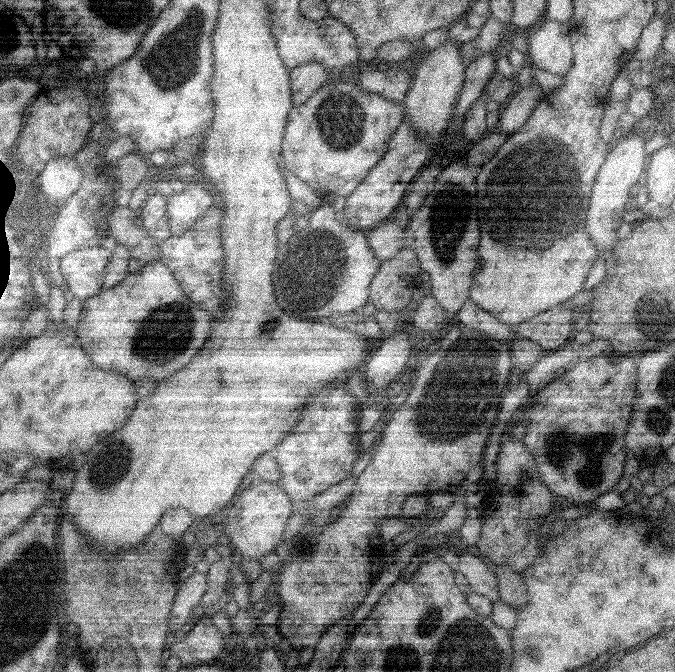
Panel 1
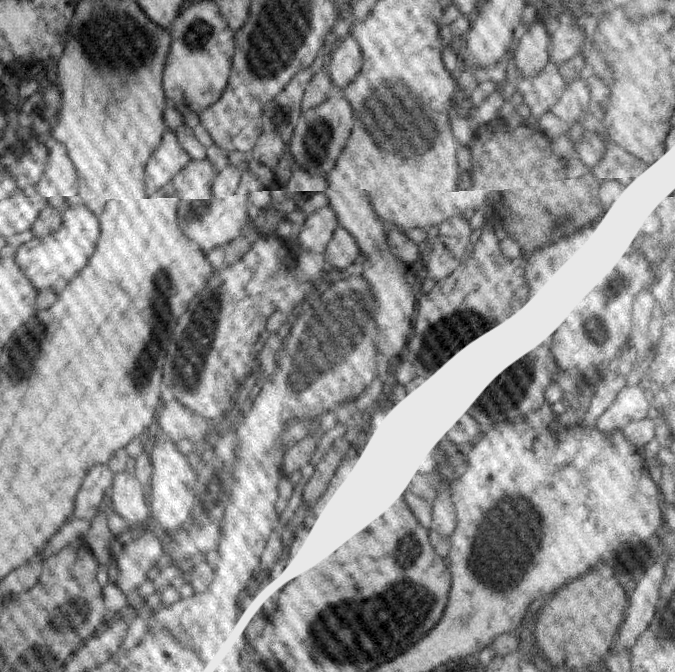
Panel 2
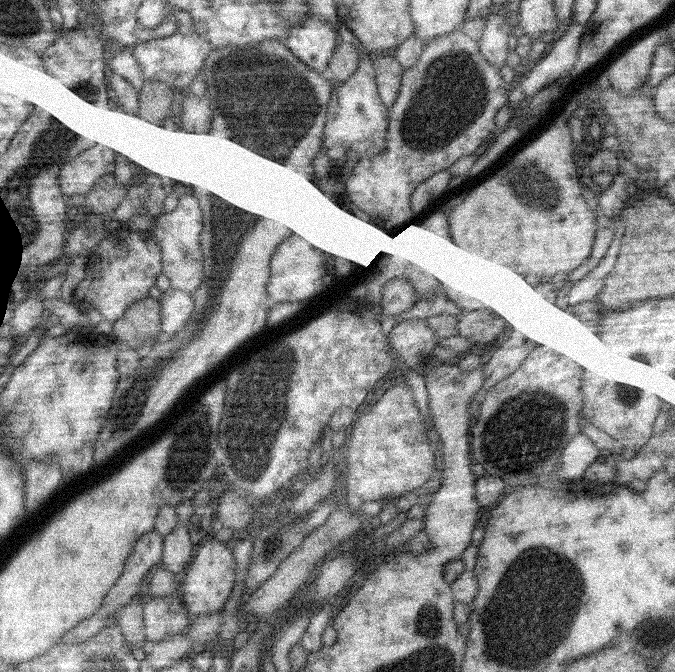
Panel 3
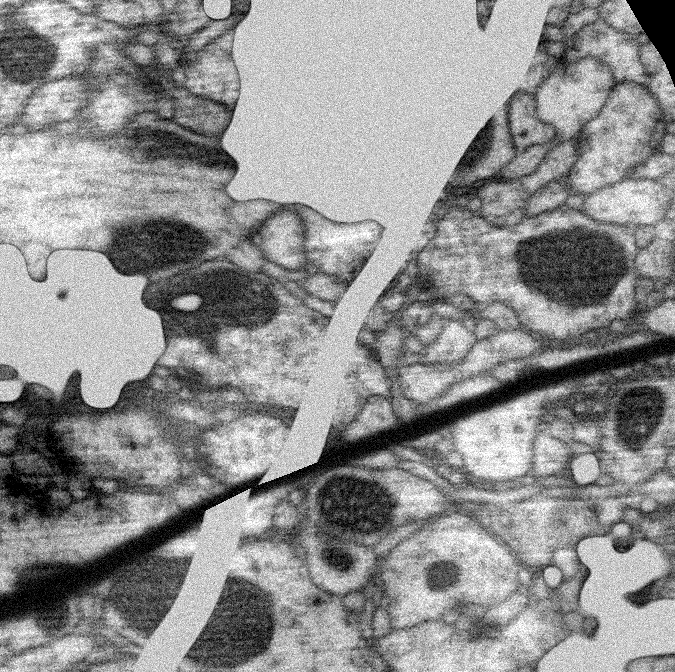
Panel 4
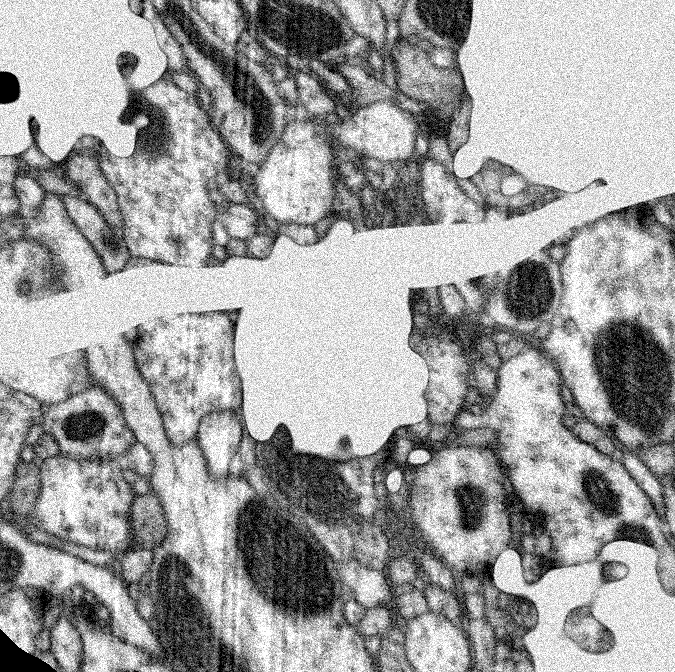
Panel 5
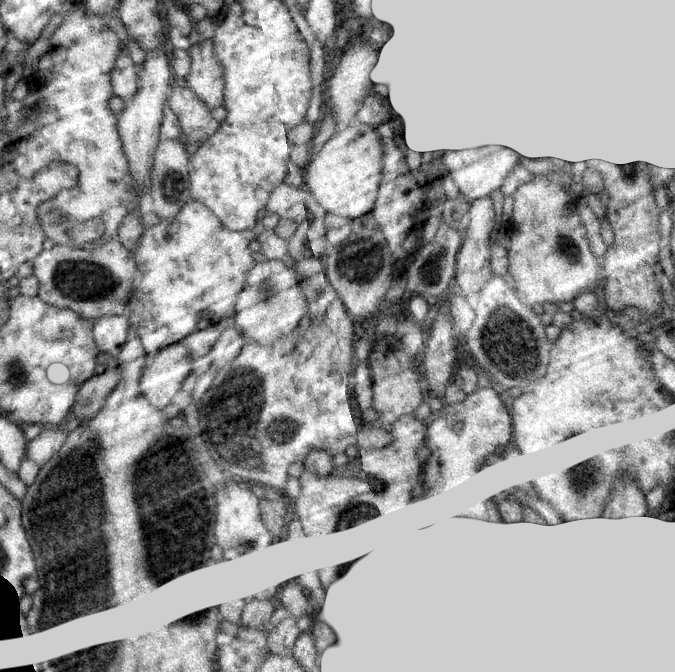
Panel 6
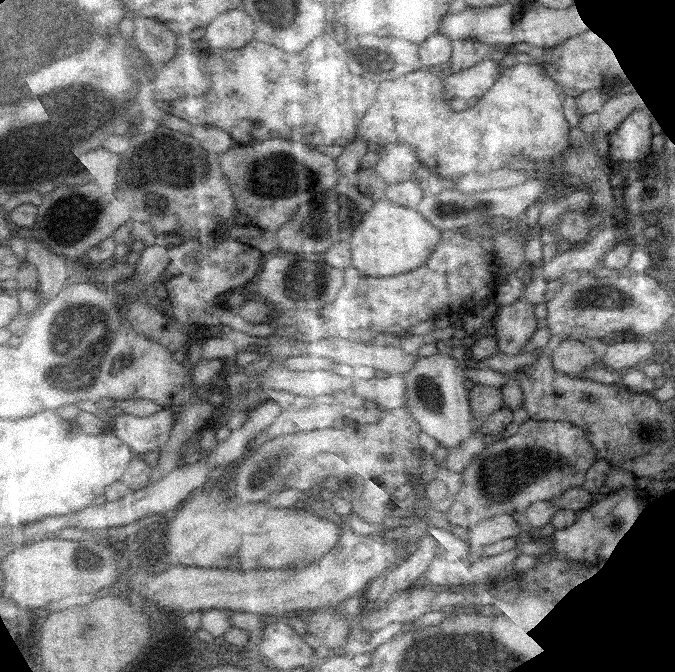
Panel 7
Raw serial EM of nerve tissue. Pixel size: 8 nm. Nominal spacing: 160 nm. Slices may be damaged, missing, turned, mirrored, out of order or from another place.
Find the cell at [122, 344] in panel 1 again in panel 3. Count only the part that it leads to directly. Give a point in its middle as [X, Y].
[176, 304]

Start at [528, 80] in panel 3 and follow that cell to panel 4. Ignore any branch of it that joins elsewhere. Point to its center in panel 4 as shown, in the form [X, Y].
[557, 270]

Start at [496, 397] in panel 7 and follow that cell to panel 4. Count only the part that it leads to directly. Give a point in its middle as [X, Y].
[531, 529]

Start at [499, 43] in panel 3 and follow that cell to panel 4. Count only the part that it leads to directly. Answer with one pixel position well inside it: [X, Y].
[655, 260]

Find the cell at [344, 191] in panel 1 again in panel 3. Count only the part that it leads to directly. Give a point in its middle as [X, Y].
[357, 122]

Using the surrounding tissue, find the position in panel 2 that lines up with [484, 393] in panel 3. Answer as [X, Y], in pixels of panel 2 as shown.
[420, 303]

